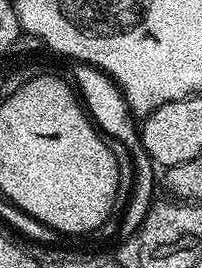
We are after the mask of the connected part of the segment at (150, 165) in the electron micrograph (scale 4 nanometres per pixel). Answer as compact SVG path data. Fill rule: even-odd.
M76 64L74 68L76 81L74 81L74 84L77 86L82 104L90 119L93 120L102 134L105 134L110 140L115 139L121 143L133 159L133 169L135 171L133 185L129 195L129 204L125 207L119 231L125 237L129 235L130 237L134 236L140 230L142 222L145 220L146 214L153 204L155 197L155 194L153 195L156 173L155 164L149 154L146 153L146 150L143 149L132 111L126 105L125 96L118 90L117 84L105 72L89 64Z

